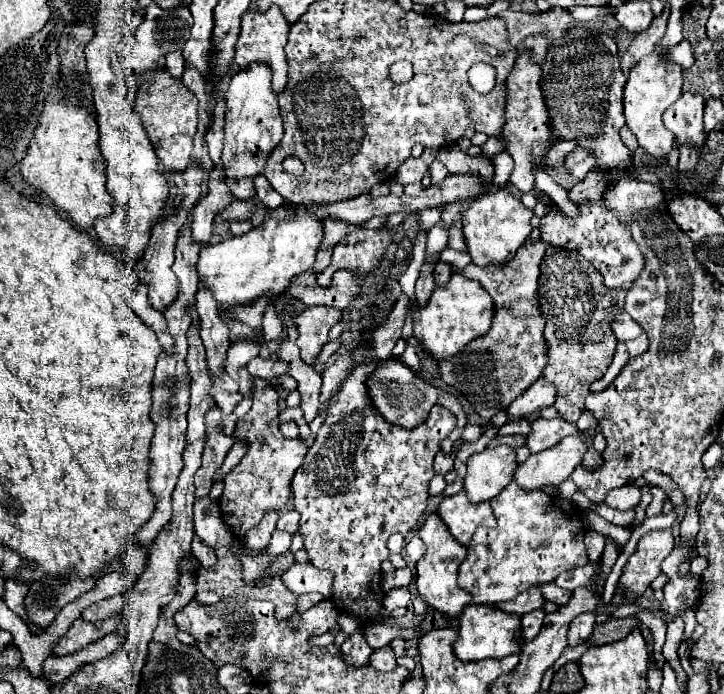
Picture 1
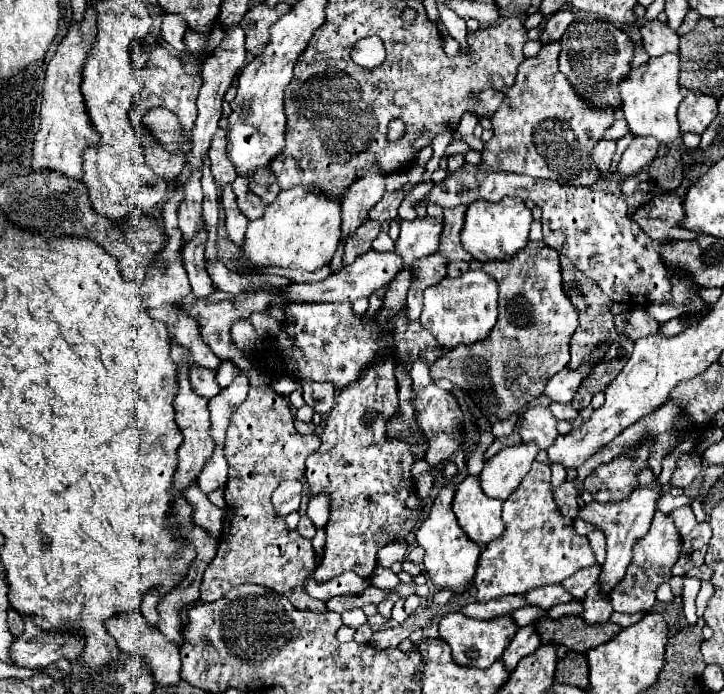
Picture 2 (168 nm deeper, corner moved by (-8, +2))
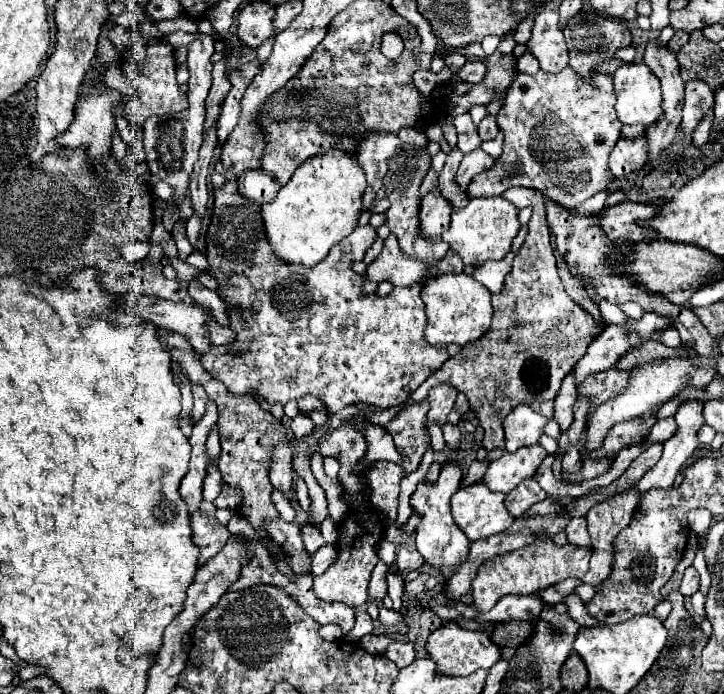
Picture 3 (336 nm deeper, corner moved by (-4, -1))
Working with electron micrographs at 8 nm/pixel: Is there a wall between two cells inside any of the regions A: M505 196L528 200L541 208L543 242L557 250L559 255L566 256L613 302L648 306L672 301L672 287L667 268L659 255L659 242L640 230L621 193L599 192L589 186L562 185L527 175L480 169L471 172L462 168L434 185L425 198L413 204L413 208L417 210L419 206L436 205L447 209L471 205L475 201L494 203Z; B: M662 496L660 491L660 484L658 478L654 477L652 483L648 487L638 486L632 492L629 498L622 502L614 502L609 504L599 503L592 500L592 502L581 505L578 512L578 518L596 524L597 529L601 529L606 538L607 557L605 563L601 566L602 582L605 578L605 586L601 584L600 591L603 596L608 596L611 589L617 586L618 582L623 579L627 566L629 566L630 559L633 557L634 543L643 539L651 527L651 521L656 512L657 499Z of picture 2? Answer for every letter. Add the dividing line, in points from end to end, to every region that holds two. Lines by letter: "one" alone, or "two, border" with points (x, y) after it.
A: one
B: one

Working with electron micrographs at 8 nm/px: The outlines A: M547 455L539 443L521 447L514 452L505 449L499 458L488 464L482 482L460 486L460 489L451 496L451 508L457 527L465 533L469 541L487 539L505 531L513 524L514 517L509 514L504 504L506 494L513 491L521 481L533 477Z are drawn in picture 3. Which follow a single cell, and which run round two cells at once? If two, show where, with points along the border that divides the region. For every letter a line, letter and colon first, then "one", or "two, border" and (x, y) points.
A: two, border (481, 482), (490, 490), (500, 491), (505, 494)

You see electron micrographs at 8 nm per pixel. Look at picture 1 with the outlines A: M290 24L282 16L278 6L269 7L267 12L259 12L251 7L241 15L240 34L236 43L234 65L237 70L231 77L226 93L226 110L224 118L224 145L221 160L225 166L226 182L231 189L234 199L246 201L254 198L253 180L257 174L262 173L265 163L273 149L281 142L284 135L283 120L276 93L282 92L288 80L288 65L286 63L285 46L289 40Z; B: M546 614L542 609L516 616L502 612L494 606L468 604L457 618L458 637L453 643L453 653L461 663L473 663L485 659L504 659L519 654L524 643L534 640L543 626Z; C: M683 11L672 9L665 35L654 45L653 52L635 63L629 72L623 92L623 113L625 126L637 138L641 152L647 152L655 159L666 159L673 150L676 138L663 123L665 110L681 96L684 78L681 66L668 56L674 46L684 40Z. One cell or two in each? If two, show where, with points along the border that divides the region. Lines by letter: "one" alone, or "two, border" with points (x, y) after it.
A: two, border (237, 69), (244, 68), (254, 60), (266, 63), (271, 70), (271, 87), (276, 92)
B: two, border (520, 616), (520, 640), (523, 643)
C: one

